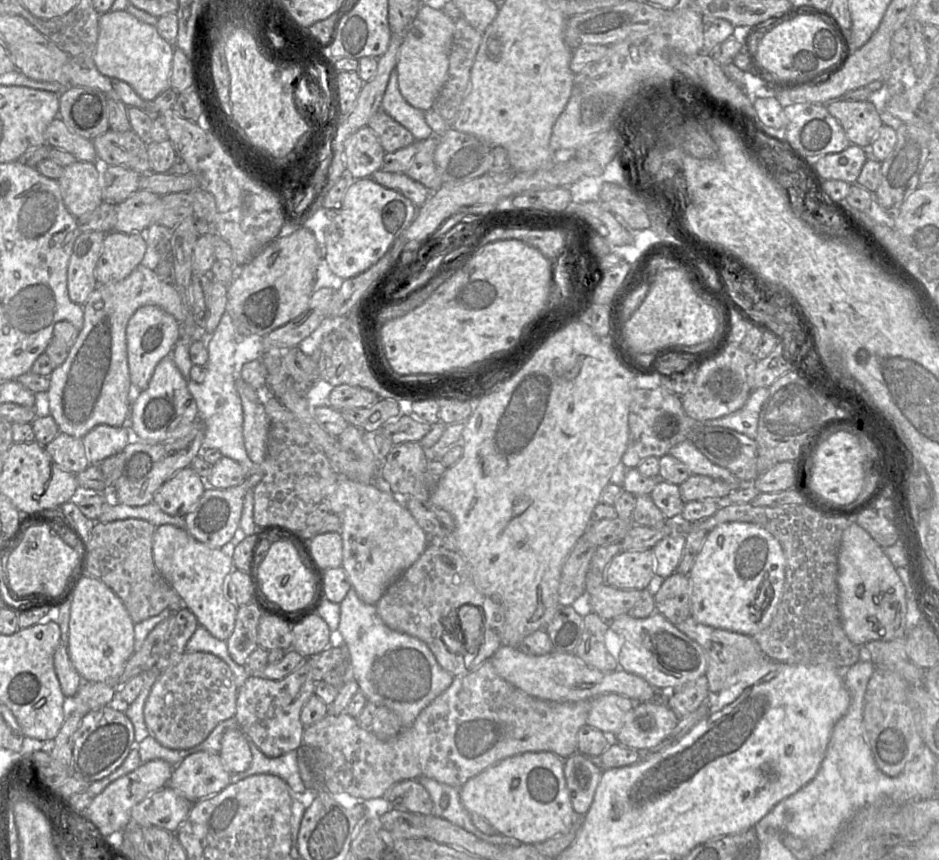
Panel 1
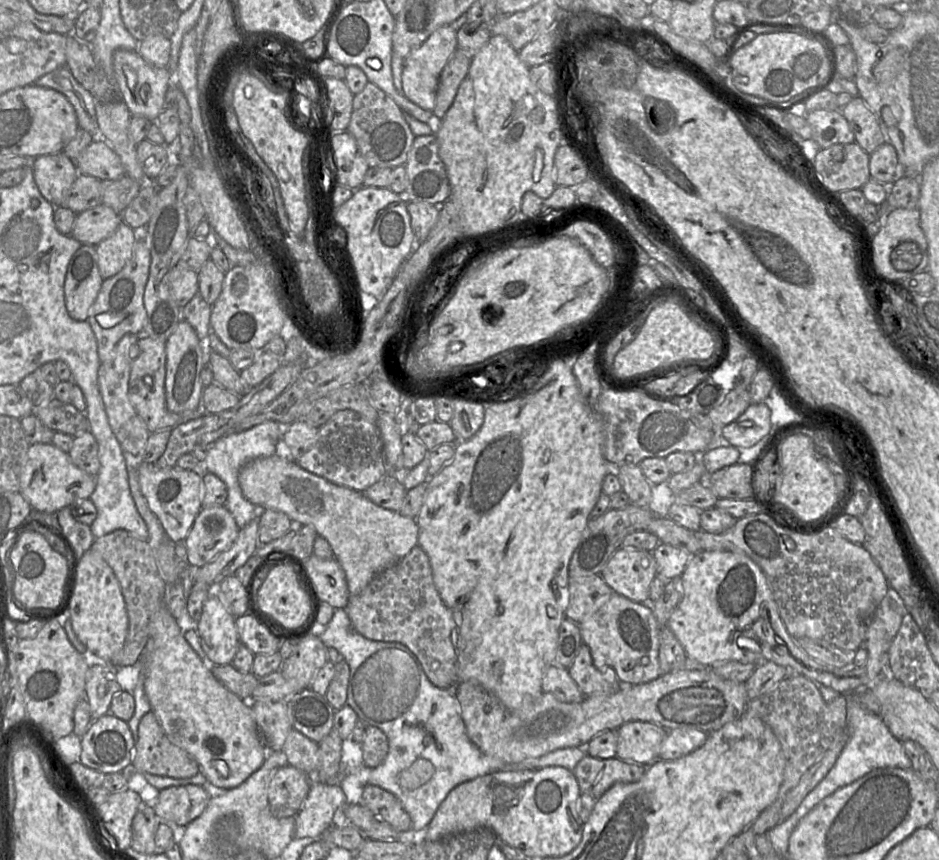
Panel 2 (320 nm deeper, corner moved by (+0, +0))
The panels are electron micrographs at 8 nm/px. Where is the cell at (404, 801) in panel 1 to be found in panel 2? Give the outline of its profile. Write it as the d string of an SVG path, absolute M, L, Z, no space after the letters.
M367 784L360 804L368 808L378 820L388 823L397 832L406 832L412 828L411 818L400 800L379 786Z

